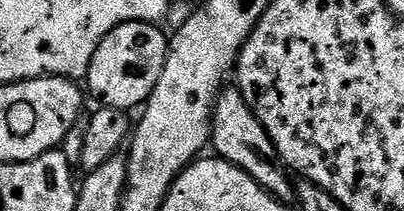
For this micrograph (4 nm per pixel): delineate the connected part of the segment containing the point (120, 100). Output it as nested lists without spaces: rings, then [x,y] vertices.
[[[125,23],[100,41],[84,83],[88,91],[90,86],[101,106],[130,113],[133,107],[141,108],[149,99],[152,89],[156,89],[156,81],[160,81],[160,73],[164,73],[168,35],[162,29],[153,23]]]

